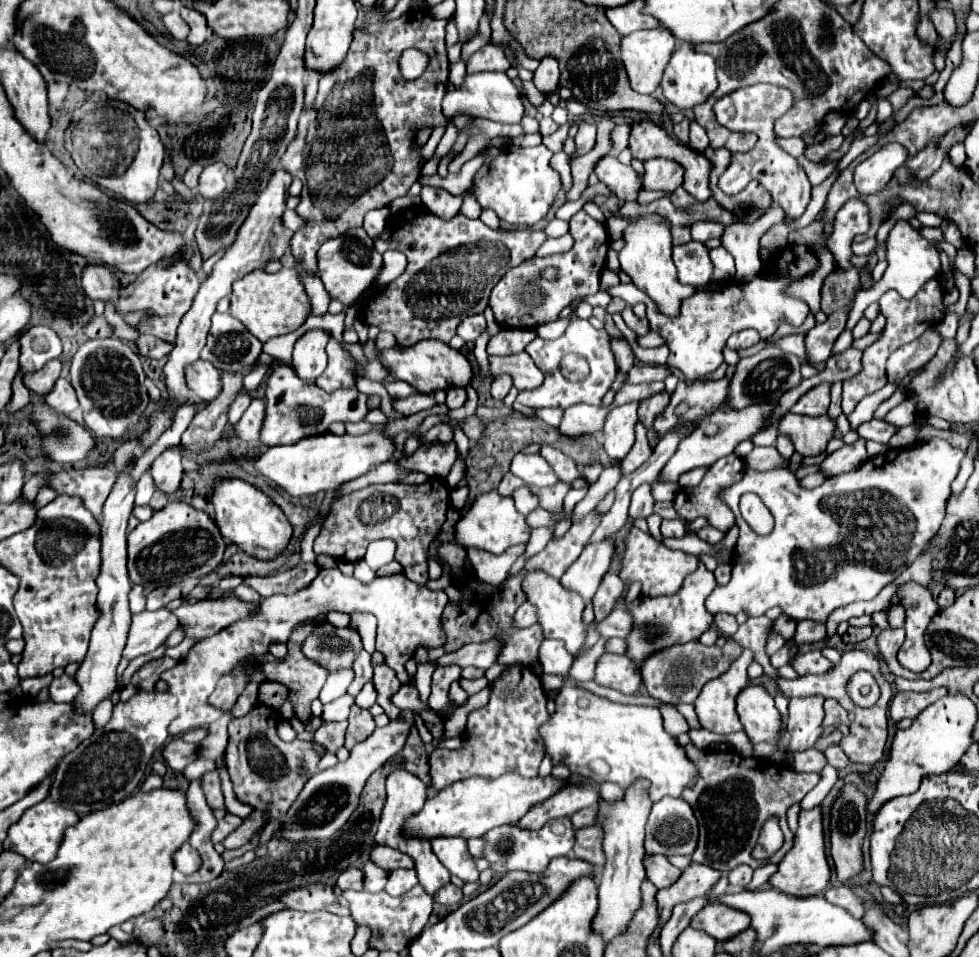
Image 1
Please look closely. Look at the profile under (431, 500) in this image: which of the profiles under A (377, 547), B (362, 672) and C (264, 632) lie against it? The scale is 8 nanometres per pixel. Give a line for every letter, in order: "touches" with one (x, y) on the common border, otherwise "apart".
A: touches (383, 538)
B: apart
C: touches (413, 580)

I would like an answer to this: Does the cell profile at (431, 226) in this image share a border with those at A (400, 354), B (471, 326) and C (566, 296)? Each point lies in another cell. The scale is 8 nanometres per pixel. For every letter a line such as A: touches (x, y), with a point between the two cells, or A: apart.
A: touches (423, 340)
B: touches (466, 316)
C: touches (504, 274)

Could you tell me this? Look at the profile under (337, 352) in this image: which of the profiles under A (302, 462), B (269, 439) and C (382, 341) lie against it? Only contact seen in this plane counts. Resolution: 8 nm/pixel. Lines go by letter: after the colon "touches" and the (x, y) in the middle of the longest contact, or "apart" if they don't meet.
A: apart
B: touches (332, 391)
C: apart

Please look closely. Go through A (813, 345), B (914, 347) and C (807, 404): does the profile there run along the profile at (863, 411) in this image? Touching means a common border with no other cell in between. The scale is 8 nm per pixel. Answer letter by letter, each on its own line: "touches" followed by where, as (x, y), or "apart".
A: apart
B: touches (892, 384)
C: apart

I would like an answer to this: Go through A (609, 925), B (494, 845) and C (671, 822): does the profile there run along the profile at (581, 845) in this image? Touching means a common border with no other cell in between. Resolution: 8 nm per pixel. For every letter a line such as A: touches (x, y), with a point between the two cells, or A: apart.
A: touches (602, 846)
B: touches (574, 842)
C: apart

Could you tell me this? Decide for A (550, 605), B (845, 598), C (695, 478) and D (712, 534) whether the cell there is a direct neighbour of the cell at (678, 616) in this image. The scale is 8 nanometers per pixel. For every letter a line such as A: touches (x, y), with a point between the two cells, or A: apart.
A: apart
B: touches (705, 600)
C: apart
D: apart

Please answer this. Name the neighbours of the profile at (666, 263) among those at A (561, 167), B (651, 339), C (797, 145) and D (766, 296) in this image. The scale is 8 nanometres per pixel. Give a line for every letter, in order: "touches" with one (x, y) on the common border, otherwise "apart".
A: apart
B: apart
C: apart
D: touches (655, 307)

